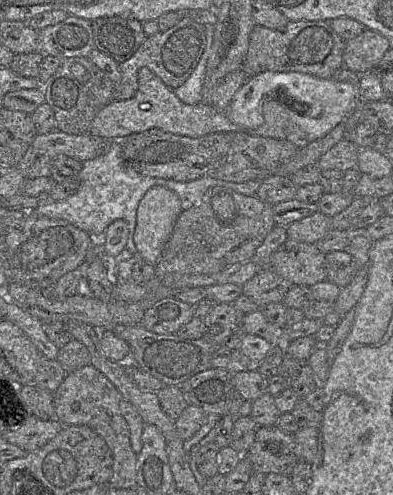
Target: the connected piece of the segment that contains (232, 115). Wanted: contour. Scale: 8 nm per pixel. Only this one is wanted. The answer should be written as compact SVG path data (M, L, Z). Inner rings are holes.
M266 71L249 77L235 93L225 112L230 121L242 128L257 128L264 122L264 99L272 94L277 106L288 108L291 121L304 133L309 142L326 136L355 109L357 87L346 82L337 82L332 78L320 79L301 72ZM282 91L282 95L278 95Z

